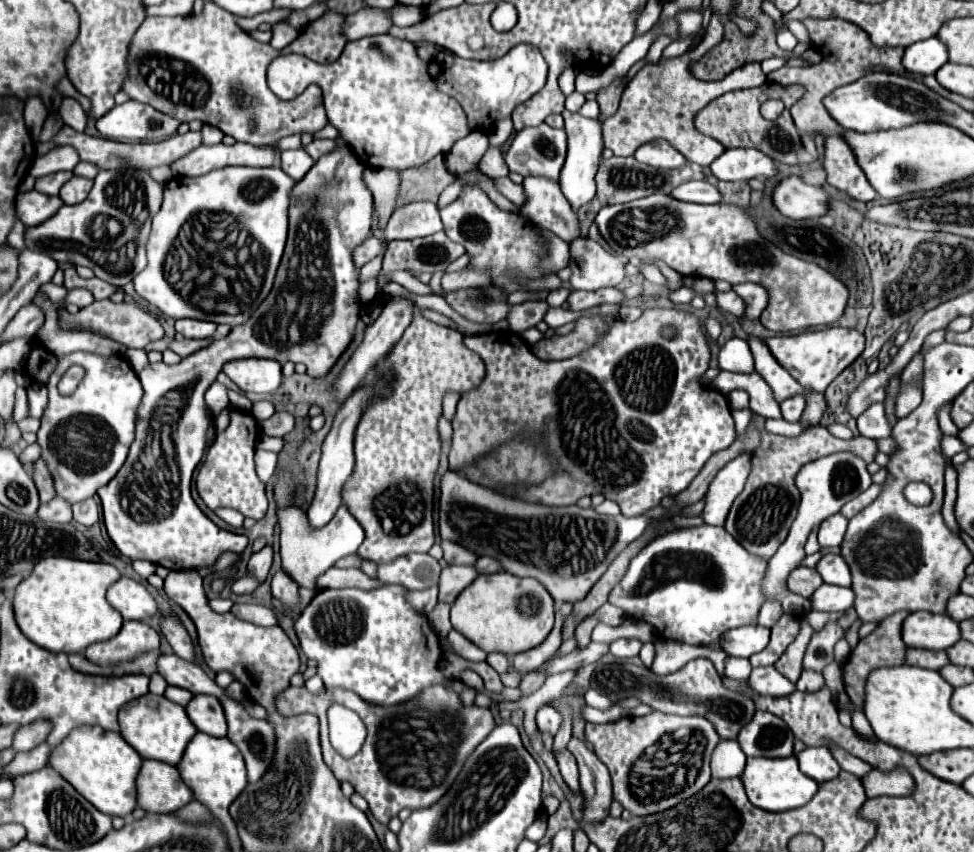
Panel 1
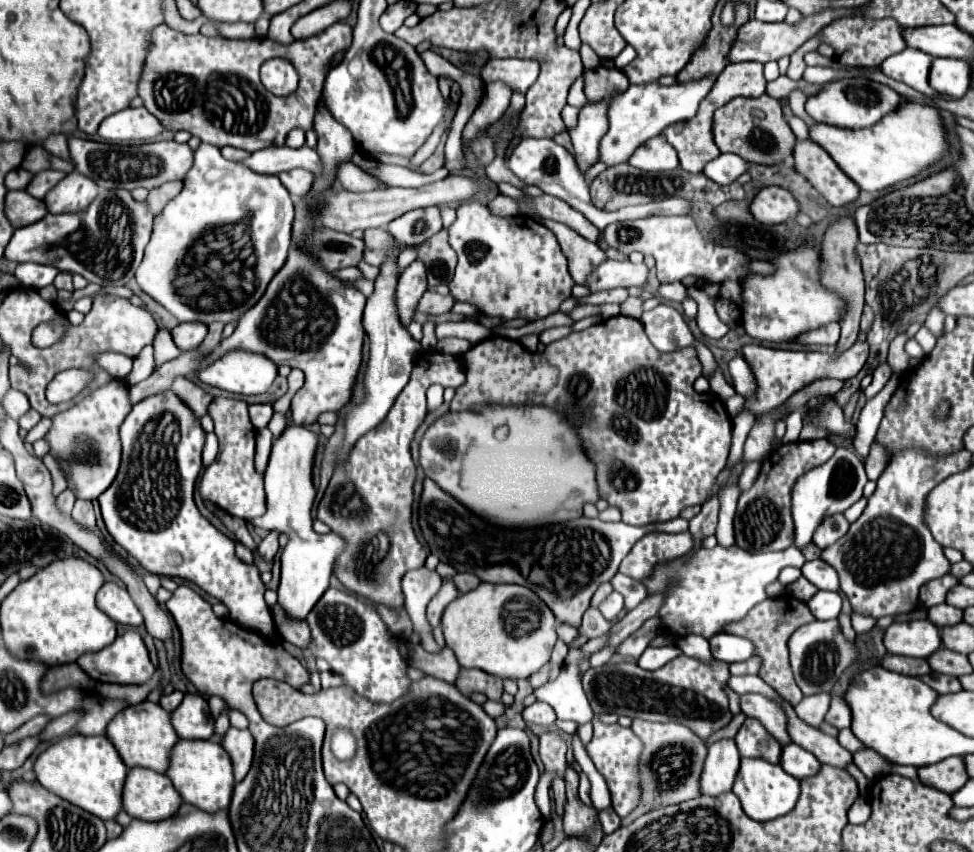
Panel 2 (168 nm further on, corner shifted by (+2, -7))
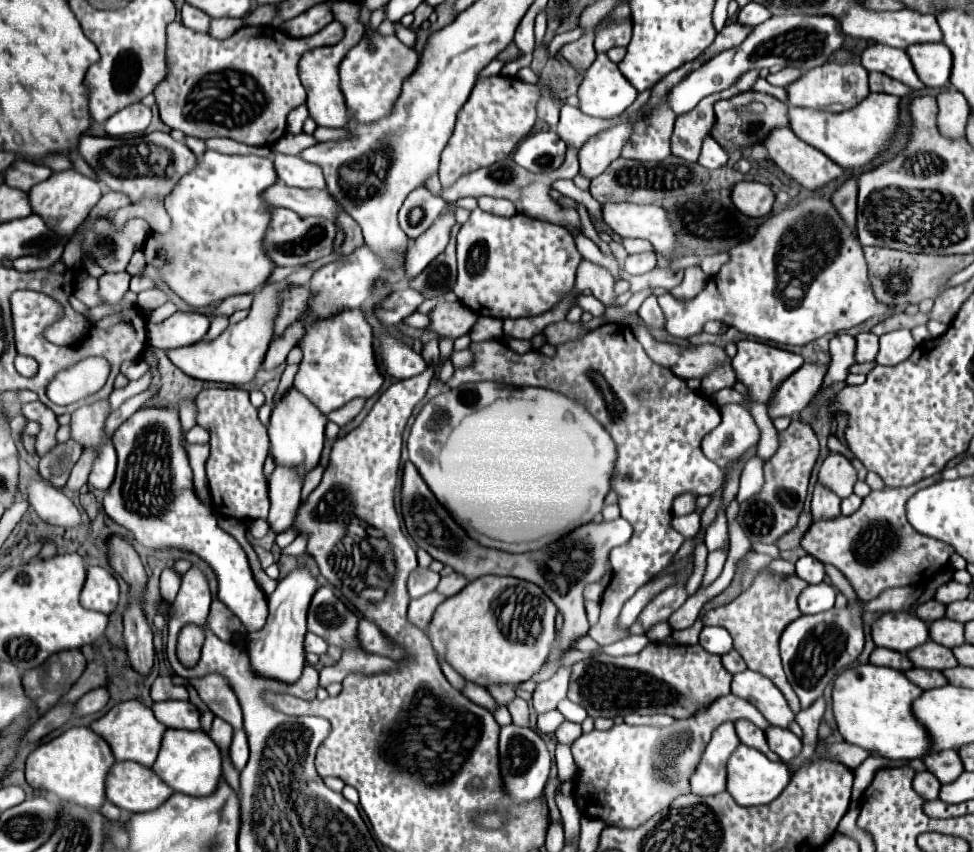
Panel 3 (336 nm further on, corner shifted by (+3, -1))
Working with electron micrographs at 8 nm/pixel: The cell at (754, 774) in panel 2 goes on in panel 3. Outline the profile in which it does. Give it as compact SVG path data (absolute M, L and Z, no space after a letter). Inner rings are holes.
M738 745L738 749L734 749L734 753L730 755L728 763L726 763L726 791L734 797L734 801L738 805L766 805L772 803L786 787L786 783L790 783L790 771L786 767L786 763L778 761L770 761L764 753L746 747L746 745Z

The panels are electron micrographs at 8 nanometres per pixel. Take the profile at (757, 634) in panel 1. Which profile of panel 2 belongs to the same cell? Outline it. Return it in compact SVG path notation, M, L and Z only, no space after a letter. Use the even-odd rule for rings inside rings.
M719 633L719 637L711 637L709 645L711 645L713 657L725 663L747 661L749 657L755 655L753 641L745 637L737 637L733 633Z

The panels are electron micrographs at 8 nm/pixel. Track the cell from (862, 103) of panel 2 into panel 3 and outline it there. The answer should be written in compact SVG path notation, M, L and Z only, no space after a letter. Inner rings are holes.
M824 63L816 69L810 69L800 75L794 83L786 87L788 105L794 107L808 107L808 109L822 109L830 113L840 113L856 103L860 103L868 95L868 71L860 63Z

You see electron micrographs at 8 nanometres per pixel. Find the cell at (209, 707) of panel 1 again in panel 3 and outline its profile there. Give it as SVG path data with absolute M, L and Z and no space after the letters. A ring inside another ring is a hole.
M162 701L154 703L156 719L170 729L200 729L200 713L190 701Z

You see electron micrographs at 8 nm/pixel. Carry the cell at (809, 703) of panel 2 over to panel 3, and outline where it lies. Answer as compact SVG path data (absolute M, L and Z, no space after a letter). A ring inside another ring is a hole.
M822 697L818 701L814 701L808 709L802 709L796 715L796 723L802 727L804 735L802 735L802 753L788 763L790 773L796 773L800 767L804 767L812 759L816 759L816 753L814 751L816 751L818 725L820 725L822 715L824 715L824 699Z

